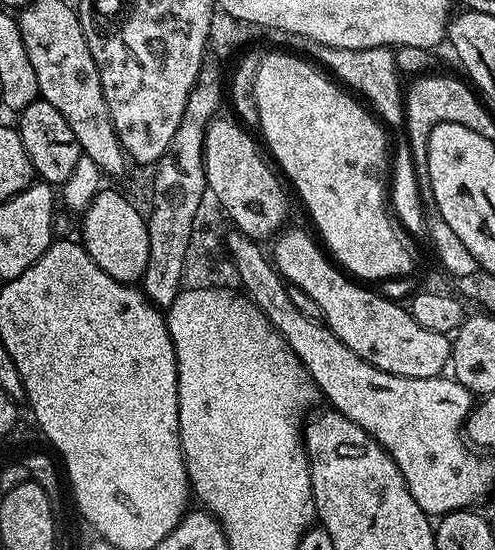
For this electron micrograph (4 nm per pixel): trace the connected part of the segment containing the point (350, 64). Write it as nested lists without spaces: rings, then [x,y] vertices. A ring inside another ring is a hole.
[[[281,32],[280,39],[290,46],[287,48],[297,49],[299,52],[307,51],[307,53],[302,53],[309,56],[315,64],[325,68],[339,84],[345,85],[351,92],[361,96],[383,124],[391,123],[392,126],[398,128],[403,126],[406,117],[404,82],[402,83],[401,77],[398,76],[398,63],[393,55],[395,52],[389,46],[360,49],[333,48],[332,45],[320,44],[316,40],[294,35],[291,32]],[[294,47],[299,47],[299,49]]]

